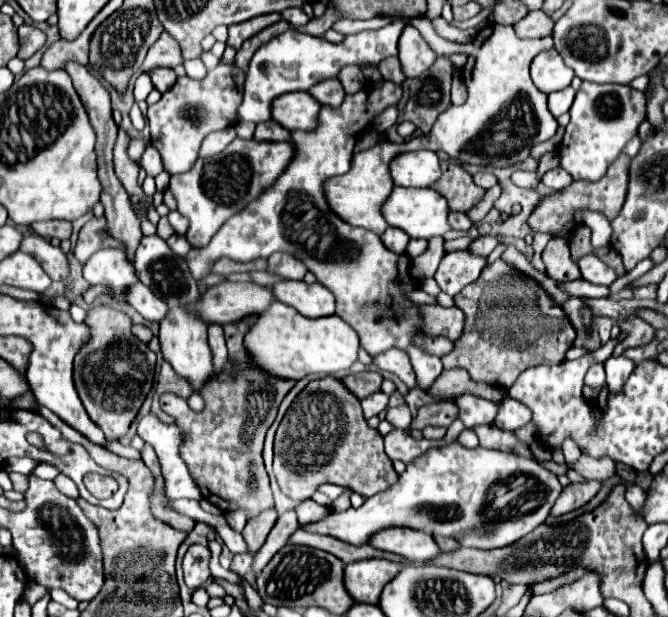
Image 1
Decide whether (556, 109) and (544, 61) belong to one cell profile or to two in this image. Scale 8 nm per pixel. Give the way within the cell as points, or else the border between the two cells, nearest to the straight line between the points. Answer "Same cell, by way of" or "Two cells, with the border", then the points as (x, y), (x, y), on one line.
Two cells, with the border (547, 95), (551, 94), (552, 92), (564, 90), (564, 88), (567, 88), (569, 85), (571, 85)

